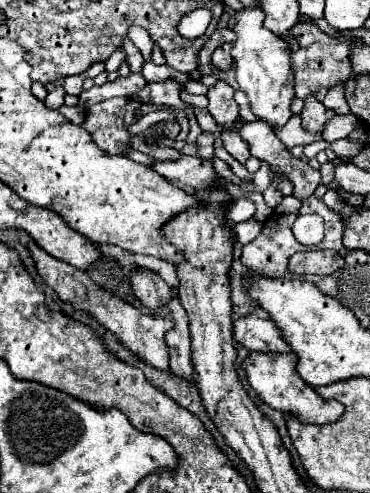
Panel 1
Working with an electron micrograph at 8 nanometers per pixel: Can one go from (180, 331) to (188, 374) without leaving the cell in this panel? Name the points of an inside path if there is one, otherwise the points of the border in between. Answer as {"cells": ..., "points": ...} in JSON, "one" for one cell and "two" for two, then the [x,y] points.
{"cells":"one","points":[[184,359]]}

